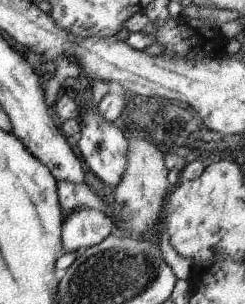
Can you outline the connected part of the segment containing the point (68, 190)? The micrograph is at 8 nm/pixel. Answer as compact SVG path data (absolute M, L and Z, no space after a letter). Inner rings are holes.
M57 181L55 183L58 203L63 215L77 211L77 209L89 208L97 209L97 211L112 217L112 208L105 208L105 205L101 202L102 200L95 195L95 191L87 184L87 182L67 183L67 181Z

